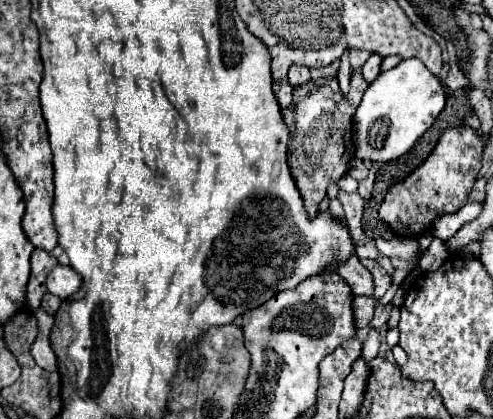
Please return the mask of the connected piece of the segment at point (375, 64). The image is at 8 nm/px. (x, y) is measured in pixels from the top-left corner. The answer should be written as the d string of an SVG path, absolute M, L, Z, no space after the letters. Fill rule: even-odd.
M371 55L369 59L367 59L367 63L363 65L363 77L367 79L367 83L371 83L379 73L381 73L381 61L383 61L383 57L381 55Z

